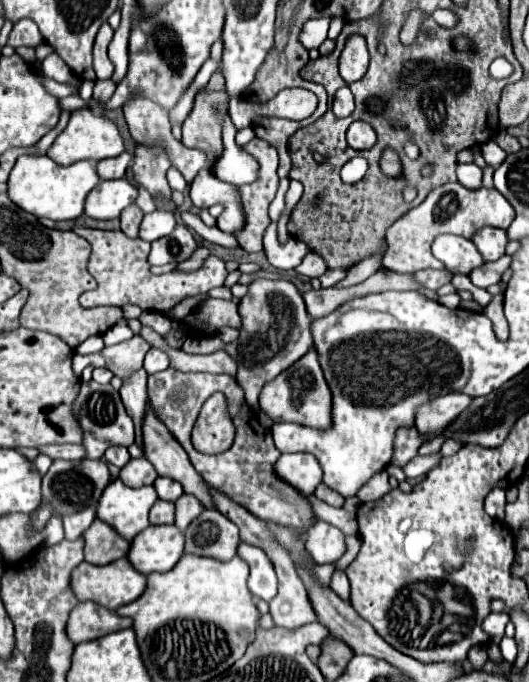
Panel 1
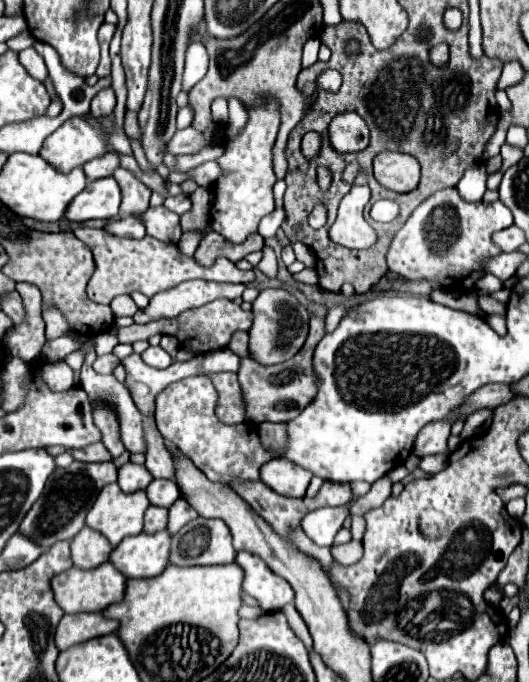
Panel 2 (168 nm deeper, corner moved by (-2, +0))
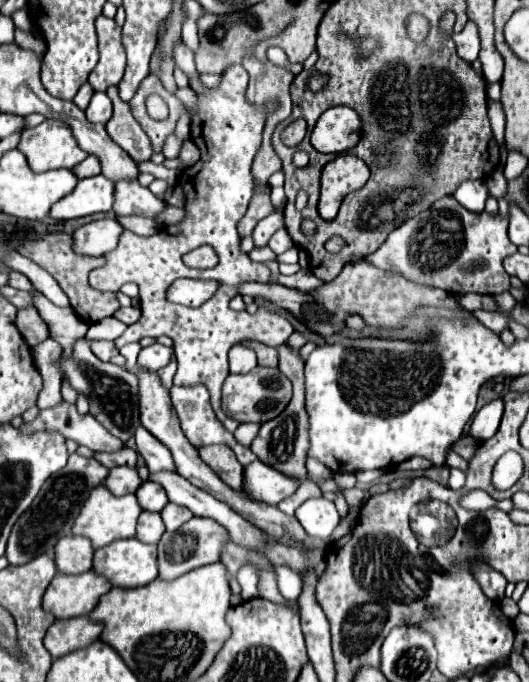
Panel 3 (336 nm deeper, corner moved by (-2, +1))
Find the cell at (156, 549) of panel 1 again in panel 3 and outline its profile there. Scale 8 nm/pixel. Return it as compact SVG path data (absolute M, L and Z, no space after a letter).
M138 538L116 540L96 550L92 570L108 576L114 586L146 586L148 582L158 578L156 546L144 544Z

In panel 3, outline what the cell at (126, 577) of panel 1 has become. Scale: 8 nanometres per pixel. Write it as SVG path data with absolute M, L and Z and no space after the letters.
M94 570L84 574L56 574L44 594L44 608L56 618L84 616L94 610L100 596L112 588L110 580Z

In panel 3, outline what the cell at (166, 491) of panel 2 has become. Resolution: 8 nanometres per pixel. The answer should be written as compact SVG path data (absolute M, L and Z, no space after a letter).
M150 480L138 488L136 498L140 500L140 506L148 512L160 512L168 504L168 496L166 496L164 488Z

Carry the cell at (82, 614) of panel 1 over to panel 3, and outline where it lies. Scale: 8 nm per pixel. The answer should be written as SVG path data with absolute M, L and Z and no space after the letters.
M76 616L66 620L56 620L52 628L48 628L44 646L54 658L60 658L72 650L86 648L94 640L100 638L100 632L104 630L104 624L90 620L88 616Z

